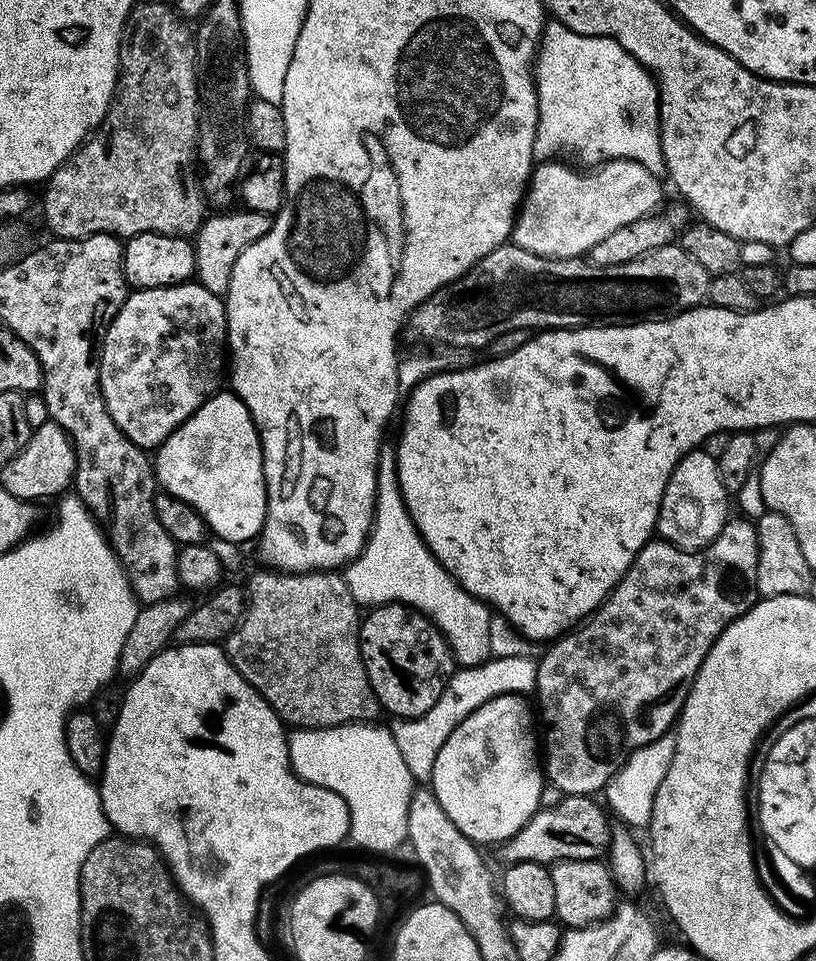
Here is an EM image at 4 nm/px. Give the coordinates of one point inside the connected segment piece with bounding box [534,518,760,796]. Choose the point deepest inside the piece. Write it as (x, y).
(617, 681)

